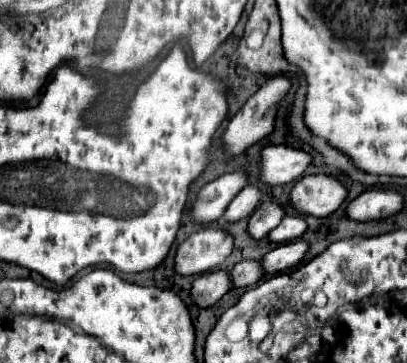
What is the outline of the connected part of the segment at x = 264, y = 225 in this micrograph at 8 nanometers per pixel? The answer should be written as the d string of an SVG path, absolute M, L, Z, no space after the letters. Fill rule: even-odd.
M265 201L257 207L257 211L251 215L249 219L249 233L255 237L255 239L261 239L261 237L267 237L269 231L279 225L285 217L287 209L275 201Z

